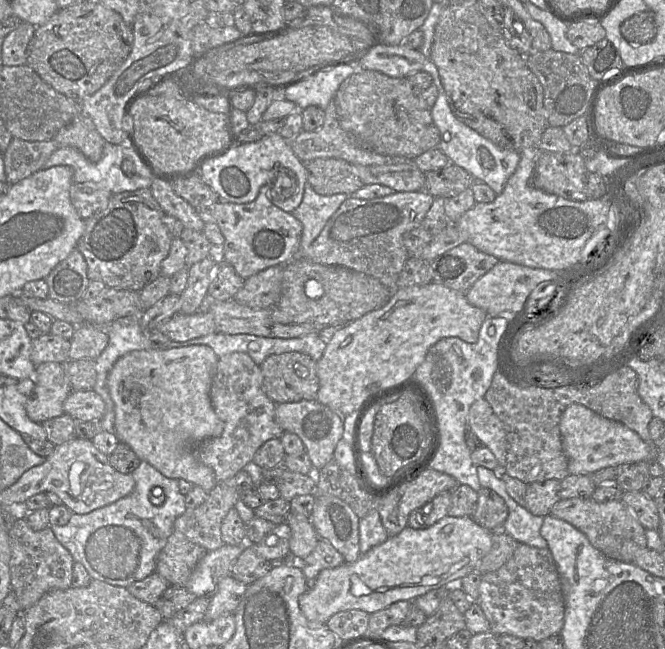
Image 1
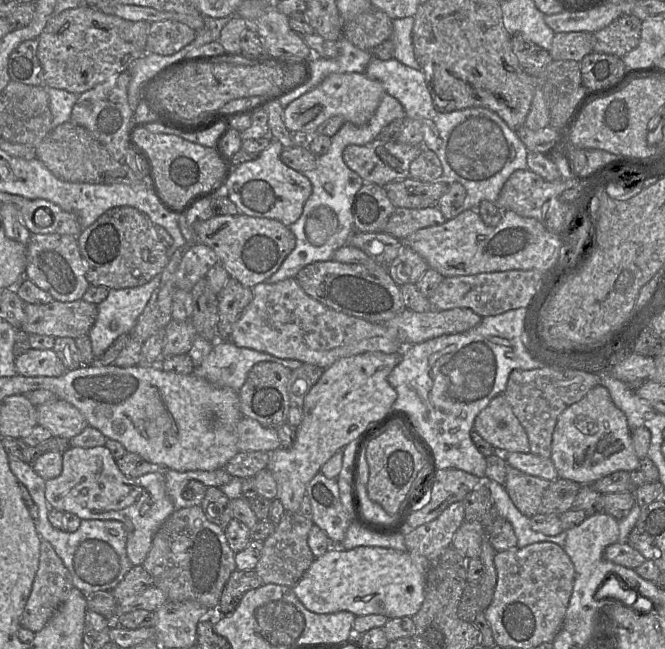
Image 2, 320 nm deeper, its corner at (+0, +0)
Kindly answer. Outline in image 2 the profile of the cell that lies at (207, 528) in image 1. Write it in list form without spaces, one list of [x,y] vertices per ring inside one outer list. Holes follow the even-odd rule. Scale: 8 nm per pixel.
[[[200,505],[175,510],[153,536],[151,548],[141,564],[152,577],[153,585],[161,589],[167,600],[194,601],[216,611],[222,590],[231,573],[236,570],[235,554],[230,548],[225,530],[210,522]]]

